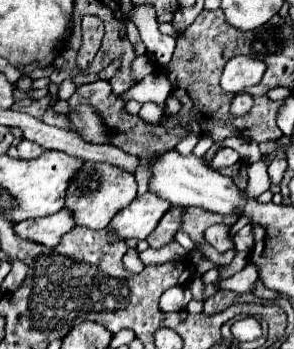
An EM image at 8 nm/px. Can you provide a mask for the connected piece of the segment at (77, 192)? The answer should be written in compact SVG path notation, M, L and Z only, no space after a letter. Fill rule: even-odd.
M87 161L85 167L73 177L67 197L65 197L65 207L69 207L75 215L75 225L85 225L89 229L103 229L109 225L113 215L121 209L125 209L137 195L137 181L135 175L111 165L111 163L91 163Z

